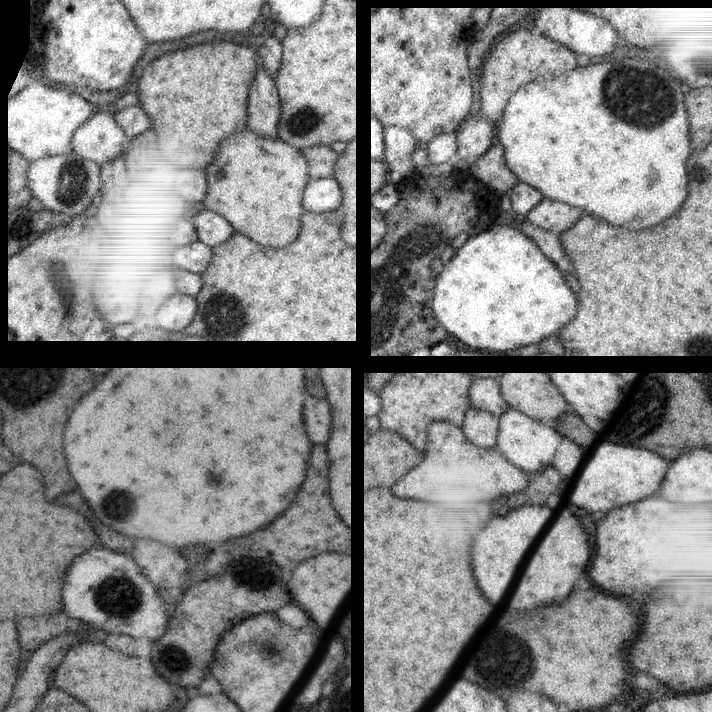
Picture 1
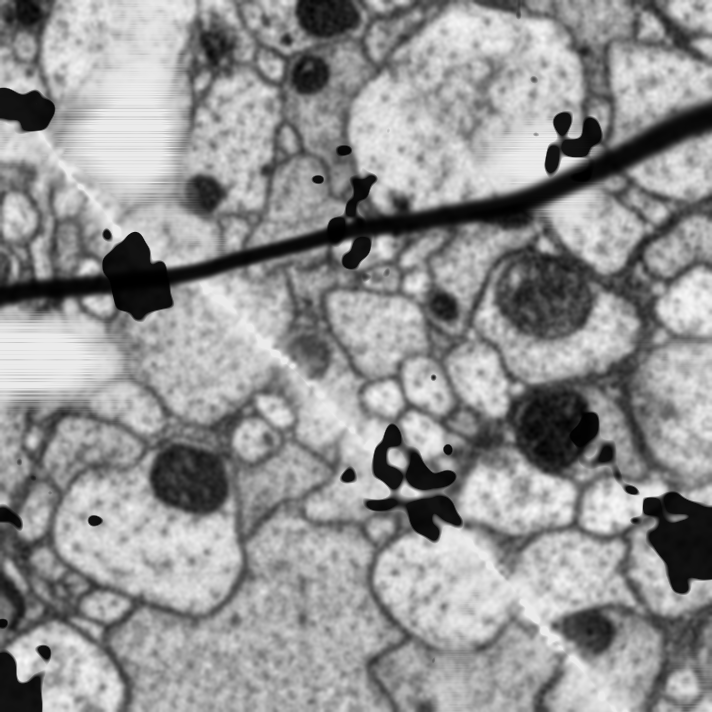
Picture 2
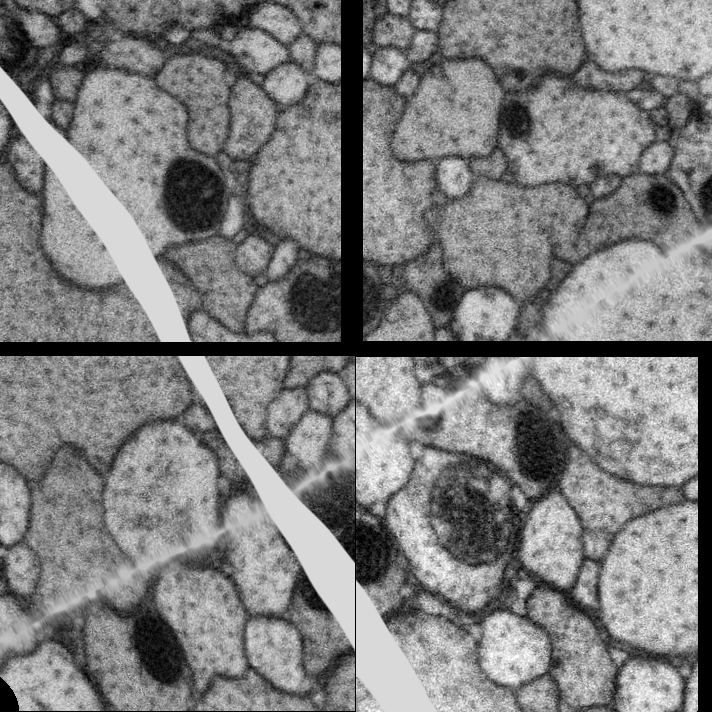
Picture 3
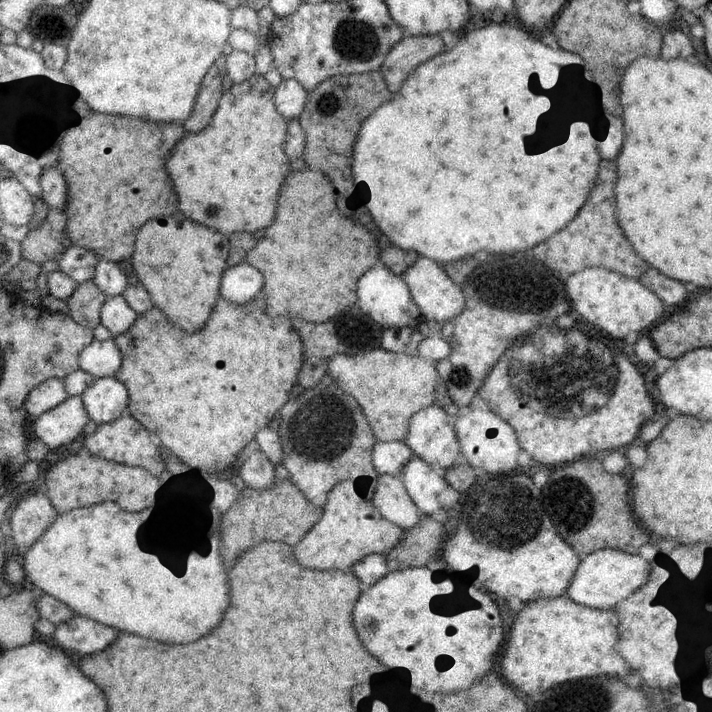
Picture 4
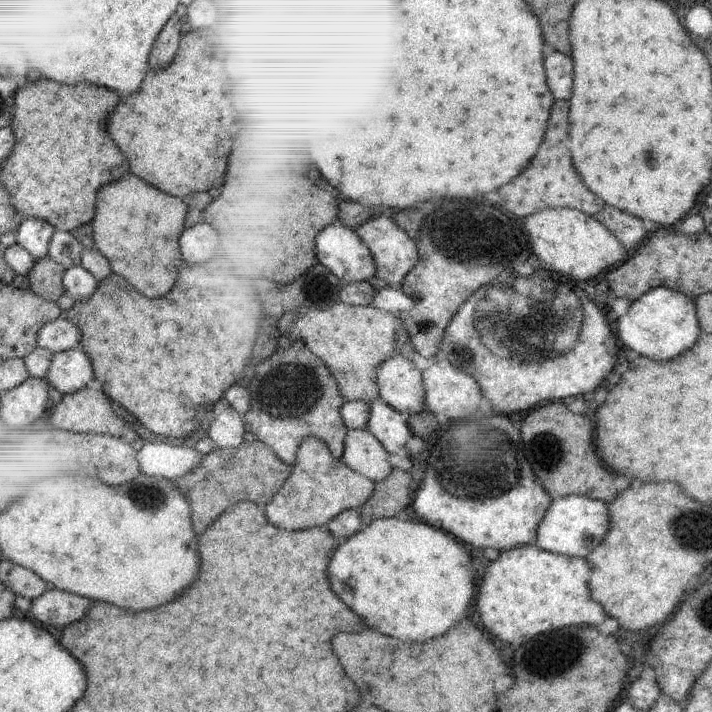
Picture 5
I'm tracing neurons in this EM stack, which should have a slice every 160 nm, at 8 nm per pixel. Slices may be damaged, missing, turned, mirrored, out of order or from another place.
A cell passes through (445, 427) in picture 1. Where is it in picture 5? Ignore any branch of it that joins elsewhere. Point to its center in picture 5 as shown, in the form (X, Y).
(322, 487)

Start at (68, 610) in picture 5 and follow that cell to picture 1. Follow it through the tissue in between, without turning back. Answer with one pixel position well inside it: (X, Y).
(557, 217)

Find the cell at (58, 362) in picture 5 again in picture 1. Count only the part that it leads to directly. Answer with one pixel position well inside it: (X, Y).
(180, 310)

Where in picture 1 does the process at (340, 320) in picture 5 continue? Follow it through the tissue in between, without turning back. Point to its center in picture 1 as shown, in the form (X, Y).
(115, 687)

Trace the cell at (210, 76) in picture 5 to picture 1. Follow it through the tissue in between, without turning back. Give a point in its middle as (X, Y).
(321, 85)

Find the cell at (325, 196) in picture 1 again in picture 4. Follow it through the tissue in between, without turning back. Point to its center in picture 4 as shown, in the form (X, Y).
(242, 283)

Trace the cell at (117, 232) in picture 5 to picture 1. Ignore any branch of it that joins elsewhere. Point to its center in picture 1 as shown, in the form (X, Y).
(259, 183)

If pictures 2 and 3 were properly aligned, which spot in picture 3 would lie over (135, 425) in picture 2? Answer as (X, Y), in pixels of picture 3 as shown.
(233, 139)

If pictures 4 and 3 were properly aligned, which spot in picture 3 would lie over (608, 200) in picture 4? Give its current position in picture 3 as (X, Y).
(645, 492)

